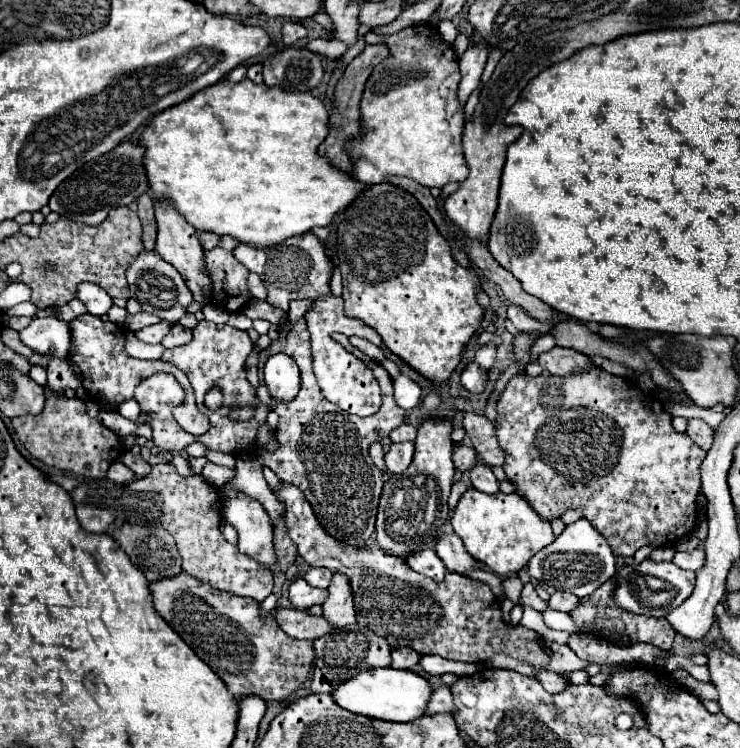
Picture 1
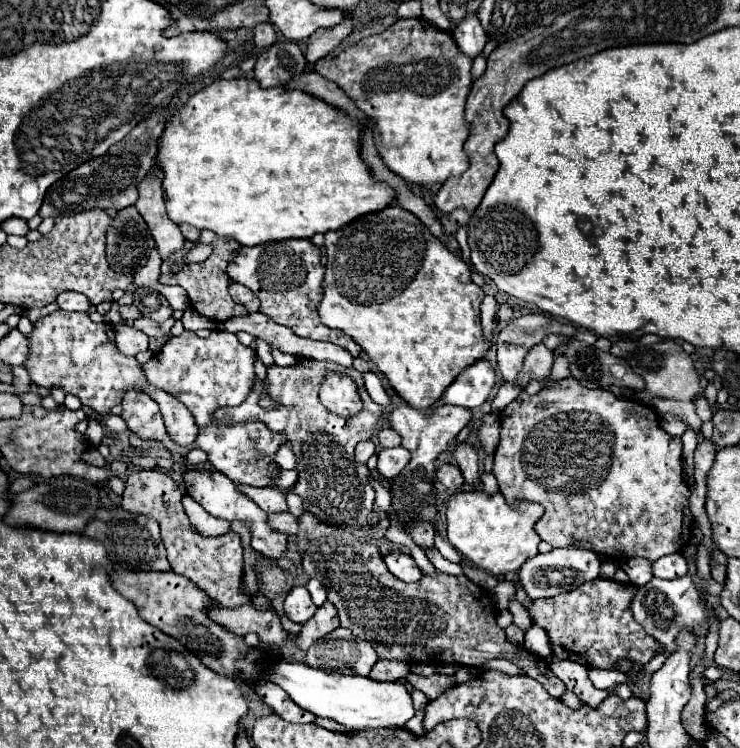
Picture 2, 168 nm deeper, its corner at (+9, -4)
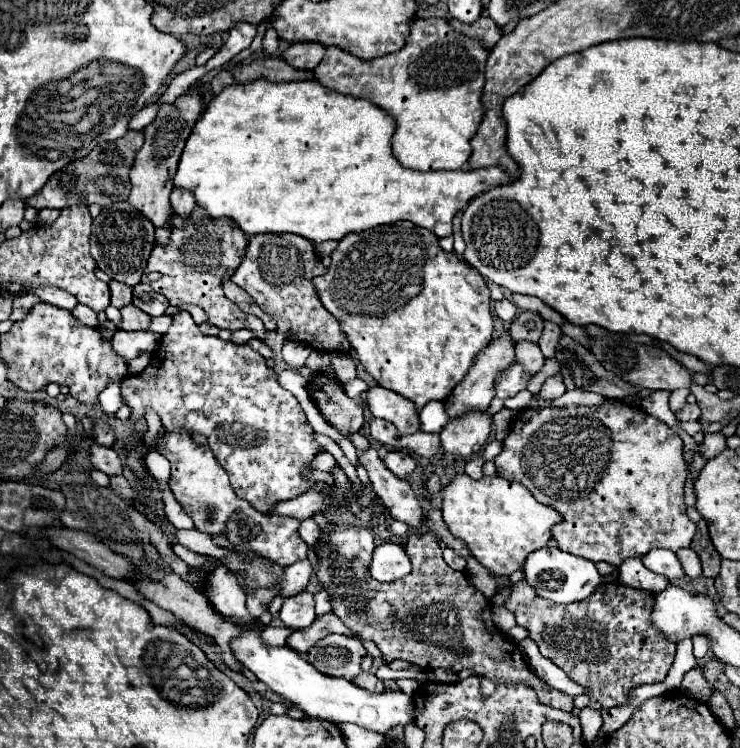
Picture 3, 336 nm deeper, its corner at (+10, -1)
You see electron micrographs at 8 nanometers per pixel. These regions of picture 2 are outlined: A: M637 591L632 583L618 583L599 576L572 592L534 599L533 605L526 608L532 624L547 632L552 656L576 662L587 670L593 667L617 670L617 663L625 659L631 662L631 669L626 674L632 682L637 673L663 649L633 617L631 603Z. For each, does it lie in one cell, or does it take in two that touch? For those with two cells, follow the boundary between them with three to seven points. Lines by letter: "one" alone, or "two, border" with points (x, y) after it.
A: one

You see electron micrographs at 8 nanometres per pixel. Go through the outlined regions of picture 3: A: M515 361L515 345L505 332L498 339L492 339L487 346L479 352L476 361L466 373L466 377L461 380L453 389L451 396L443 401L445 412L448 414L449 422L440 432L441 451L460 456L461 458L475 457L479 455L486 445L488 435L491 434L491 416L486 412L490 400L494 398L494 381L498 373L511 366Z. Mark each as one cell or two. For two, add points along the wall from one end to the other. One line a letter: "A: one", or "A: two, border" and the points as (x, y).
A: two, border (485, 411), (470, 411), (464, 417), (449, 420)

